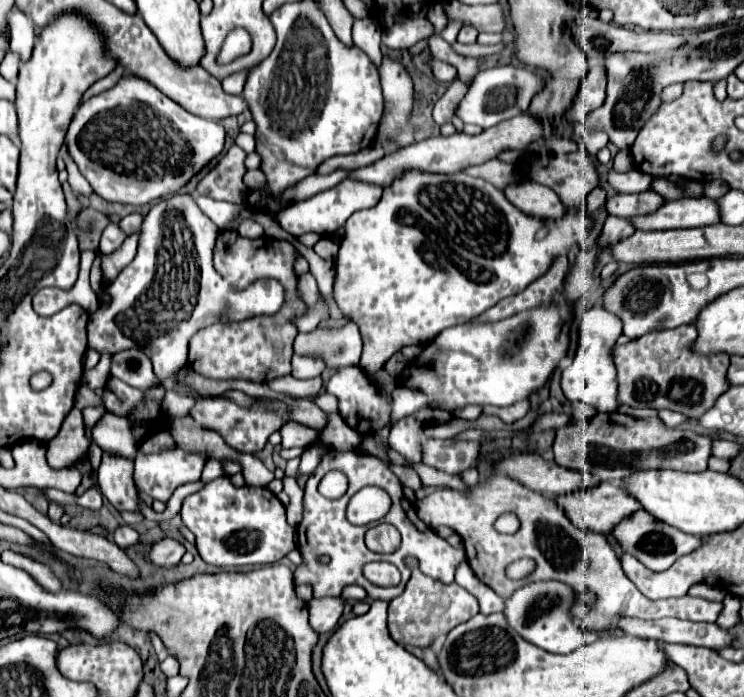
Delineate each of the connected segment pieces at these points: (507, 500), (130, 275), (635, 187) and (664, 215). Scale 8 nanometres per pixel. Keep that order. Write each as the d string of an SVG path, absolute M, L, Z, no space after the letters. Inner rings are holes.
M494 474L492 478L486 478L480 486L472 488L472 494L464 498L458 490L450 488L438 488L436 492L428 494L424 500L416 502L416 512L420 520L430 526L448 526L454 532L462 536L466 558L474 574L480 582L490 586L496 594L504 598L504 594L510 594L516 590L516 586L524 586L522 580L540 580L540 578L552 578L560 582L568 582L576 592L582 596L586 590L592 590L598 596L598 602L592 610L592 624L596 626L596 632L608 632L618 630L618 618L630 616L640 620L658 620L658 618L680 618L680 620L692 620L692 622L716 622L720 612L720 602L684 596L684 598L670 598L664 602L650 602L640 594L640 590L634 586L634 582L624 574L620 560L608 540L608 536L600 532L588 532L574 526L574 522L568 520L564 510L558 506L558 502L552 496L536 494L534 490L526 488L524 484ZM512 512L520 520L520 530L516 534L500 534L494 528L494 522L504 514ZM532 558L536 562L538 572L532 572L530 576L522 580L512 580L506 576L508 564Z
M176 194L152 206L142 224L136 258L108 286L112 302L88 322L88 348L100 352L104 368L108 368L110 354L122 348L120 342L128 342L128 348L142 348L152 360L156 378L166 380L188 364L188 342L198 330L218 322L274 316L282 310L286 290L274 278L260 278L244 290L226 284L214 268L218 234L220 228L188 194Z
M610 170L608 182L618 192L646 192L646 190L652 188L652 176L650 174L644 174L640 170L630 170L626 174L620 174L620 172Z
M682 198L668 202L648 218L632 218L640 230L670 230L670 228L700 228L720 224L720 206L712 198Z

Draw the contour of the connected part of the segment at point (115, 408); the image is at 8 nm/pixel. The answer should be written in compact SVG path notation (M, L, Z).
M110 378L104 388L104 404L108 412L126 416L130 410L134 410L142 402L142 390L130 388L118 378Z

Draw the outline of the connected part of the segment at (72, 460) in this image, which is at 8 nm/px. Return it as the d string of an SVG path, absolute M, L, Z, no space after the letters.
M72 408L70 414L64 418L62 428L52 442L48 442L46 460L48 466L54 470L70 468L86 458L90 450L90 438L86 436L86 426L82 412L78 408Z

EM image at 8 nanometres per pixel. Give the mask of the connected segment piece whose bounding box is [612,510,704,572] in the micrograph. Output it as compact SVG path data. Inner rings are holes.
M644 510L636 512L628 520L620 522L620 526L616 526L616 530L612 534L616 536L616 540L620 542L624 552L630 552L634 558L638 558L646 568L650 568L654 572L668 570L676 558L680 558L682 554L690 554L692 550L696 550L704 544L702 538L692 536L692 534L684 534L684 532L676 530L674 526L668 526L668 524L656 520L654 516L650 516Z

